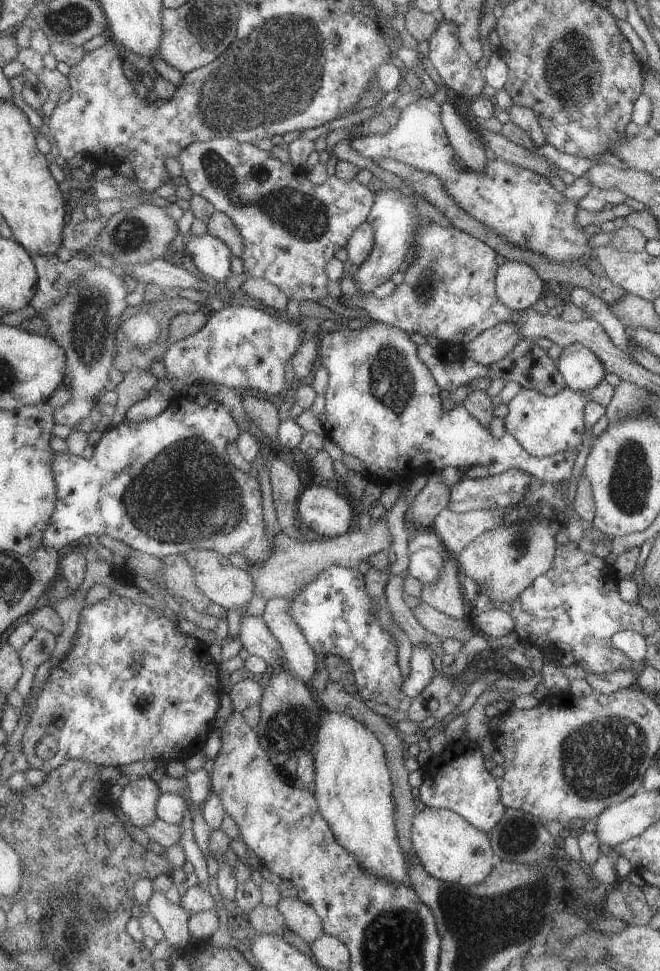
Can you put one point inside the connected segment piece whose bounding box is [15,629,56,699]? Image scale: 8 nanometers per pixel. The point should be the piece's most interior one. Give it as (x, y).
(39, 648)

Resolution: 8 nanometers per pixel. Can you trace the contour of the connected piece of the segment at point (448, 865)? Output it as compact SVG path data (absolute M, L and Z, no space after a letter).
M450 809L416 811L412 819L413 849L430 876L471 887L482 882L500 859L494 854L490 837Z

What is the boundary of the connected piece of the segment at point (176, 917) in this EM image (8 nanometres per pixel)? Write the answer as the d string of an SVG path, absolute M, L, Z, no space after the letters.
M153 890L147 902L149 913L162 927L165 938L176 949L188 946L192 936L189 931L189 914L180 904L172 903L163 891Z

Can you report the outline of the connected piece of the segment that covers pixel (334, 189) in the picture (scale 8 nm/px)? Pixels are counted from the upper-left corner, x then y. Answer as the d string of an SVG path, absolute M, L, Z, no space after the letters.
M215 138L209 141L192 143L177 158L182 166L182 177L186 178L189 188L195 195L209 200L216 211L224 214L236 223L244 240L243 275L247 278L266 279L277 286L288 299L312 300L328 296L326 287L331 281L326 273L326 264L334 258L337 250L344 248L352 233L367 220L368 213L375 201L375 193L358 179L341 181L335 175L324 184L317 185L308 179L307 168L298 168L284 164L274 157L272 151L264 151L252 143Z

